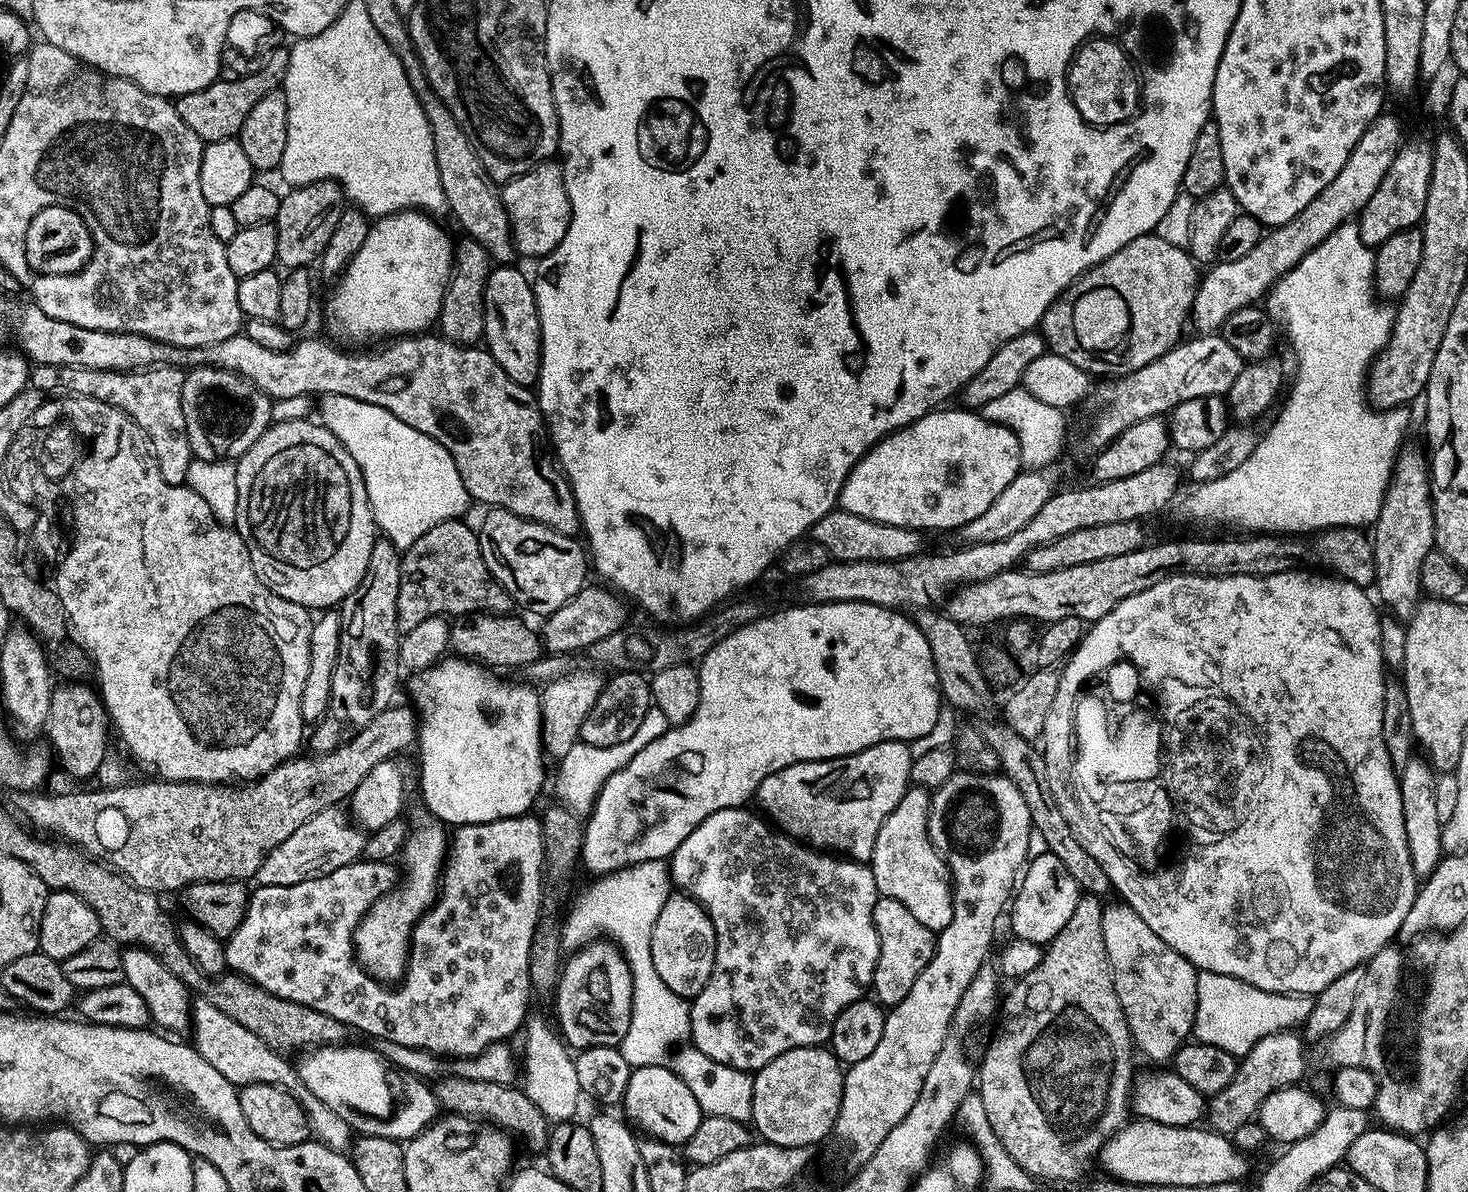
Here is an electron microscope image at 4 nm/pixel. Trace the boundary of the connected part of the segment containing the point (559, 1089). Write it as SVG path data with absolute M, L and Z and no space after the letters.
M542 1020L527 1021L524 1035L524 1056L522 1052L522 1087L527 1096L544 1116L554 1124L571 1121L578 1110L578 1104L582 1101L582 1093L578 1086L578 1074L573 1073L575 1061L571 1055L558 1056L562 1049L559 1035Z

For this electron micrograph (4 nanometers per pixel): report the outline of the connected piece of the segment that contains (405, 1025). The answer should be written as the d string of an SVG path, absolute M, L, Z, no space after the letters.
M532 814L511 816L485 824L461 824L451 833L448 858L442 873L440 894L436 897L435 904L428 909L428 913L416 923L412 931L412 943L408 953L408 967L404 969L404 979L398 986L389 986L387 983L374 979L367 970L360 965L356 958L356 947L352 939L356 928L362 918L382 898L395 888L398 883L398 872L392 869L391 863L370 861L365 858L355 860L353 864L342 866L322 878L310 878L306 882L298 882L294 886L270 886L262 884L251 889L248 897L248 909L232 936L227 937L224 946L225 965L233 973L246 976L253 984L259 984L270 994L278 998L286 998L290 1002L298 1002L302 1006L310 1006L322 1014L330 1014L330 1018L338 1018L338 1022L348 1025L349 1029L365 1032L376 1040L389 1040L398 1042L400 1046L421 1048L441 1058L471 1058L482 1054L491 1044L507 1041L508 1036L518 1033L525 1027L528 1012L528 996L530 985L528 982L528 967L530 966L530 946L536 933L536 925L542 915L542 897L544 895L544 825Z

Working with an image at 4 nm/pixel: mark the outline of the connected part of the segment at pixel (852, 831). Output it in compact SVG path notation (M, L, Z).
M887 740L833 760L798 762L770 774L770 778L762 778L754 800L760 803L759 811L792 839L807 841L817 850L843 854L850 860L868 862L874 854L874 842L878 838L878 830L882 830L882 822L886 822L890 810L894 810L894 806L898 806L901 798L908 793L913 759L911 747L905 741Z

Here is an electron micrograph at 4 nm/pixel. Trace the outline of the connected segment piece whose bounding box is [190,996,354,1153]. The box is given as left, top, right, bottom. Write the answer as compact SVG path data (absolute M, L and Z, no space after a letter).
M197 997L193 1001L190 1013L190 1034L193 1035L193 1047L199 1050L206 1062L218 1070L228 1082L237 1088L266 1084L268 1088L283 1088L302 1106L308 1116L308 1127L311 1135L319 1142L335 1152L349 1151L354 1140L354 1133L349 1124L338 1114L335 1114L324 1102L310 1093L296 1067L285 1055L273 1051L266 1046L258 1035L251 1033L244 1026L239 1025L223 1014L213 1003L204 997Z

